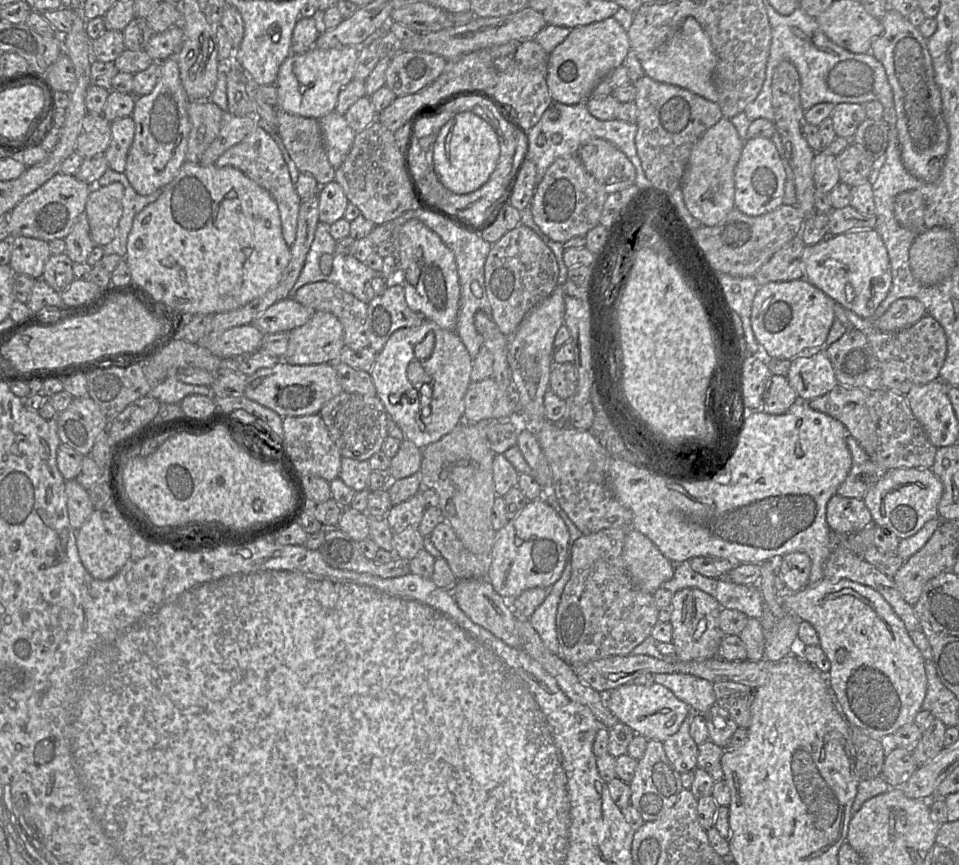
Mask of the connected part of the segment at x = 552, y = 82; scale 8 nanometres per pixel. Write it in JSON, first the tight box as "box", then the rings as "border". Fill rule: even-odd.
{"box":[546,16,629,105],"border":[[[613,16],[572,28],[566,39],[548,56],[546,82],[552,100],[566,105],[585,102],[598,82],[623,64],[629,50],[628,33]]]}

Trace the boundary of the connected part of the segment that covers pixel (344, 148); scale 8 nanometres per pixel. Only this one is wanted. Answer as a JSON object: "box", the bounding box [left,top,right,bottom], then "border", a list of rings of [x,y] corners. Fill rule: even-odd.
{"box":[319,111,356,169],"border":[[[332,111],[319,119],[330,164],[336,169],[348,154],[356,132],[349,126],[344,115]]]}

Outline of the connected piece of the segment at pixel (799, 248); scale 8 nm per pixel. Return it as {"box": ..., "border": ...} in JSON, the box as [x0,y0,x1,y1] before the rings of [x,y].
{"box":[754,236,805,286],"border":[[[795,236],[761,266],[754,277],[760,286],[769,282],[784,282],[804,277],[801,255],[805,248],[801,236]]]}

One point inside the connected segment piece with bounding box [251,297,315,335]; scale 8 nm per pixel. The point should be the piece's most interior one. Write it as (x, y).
(287, 314)

